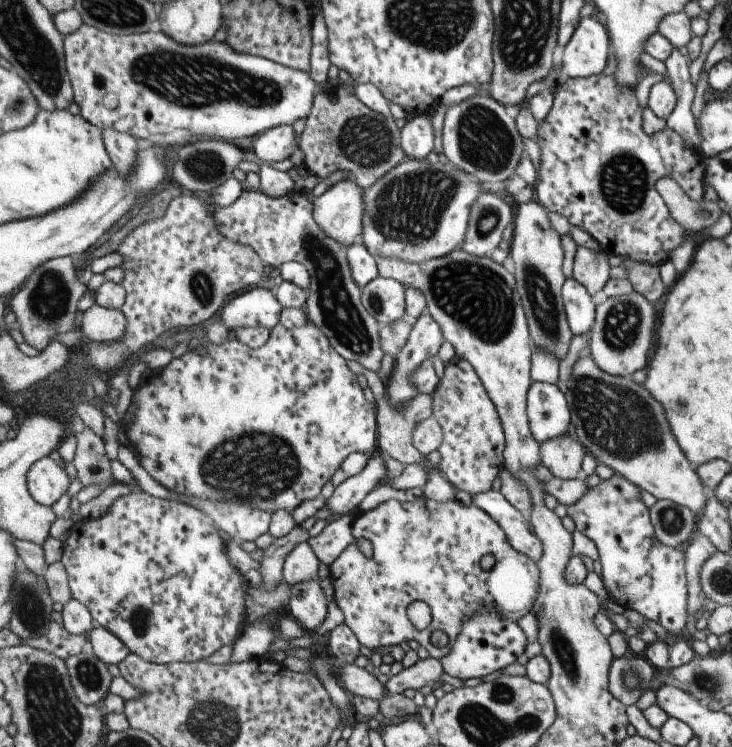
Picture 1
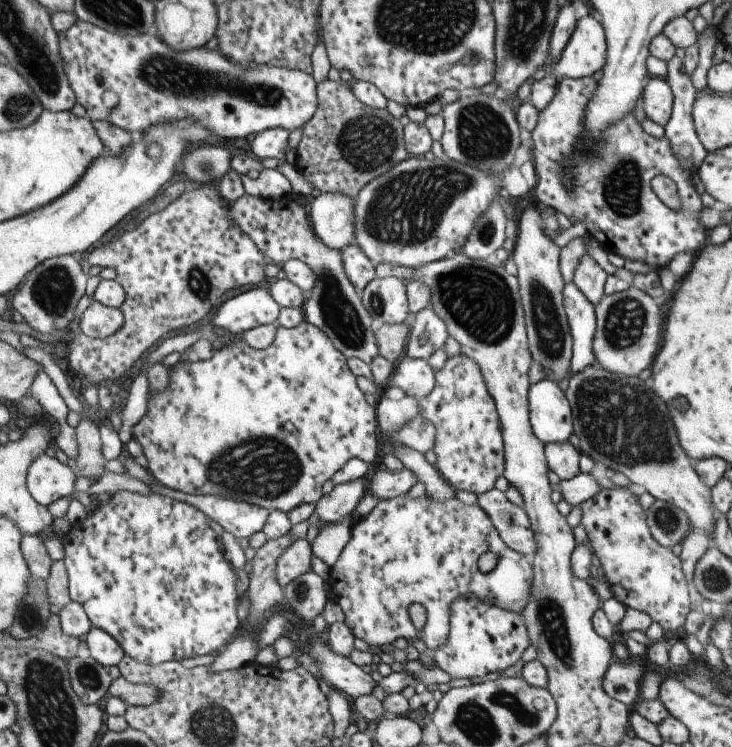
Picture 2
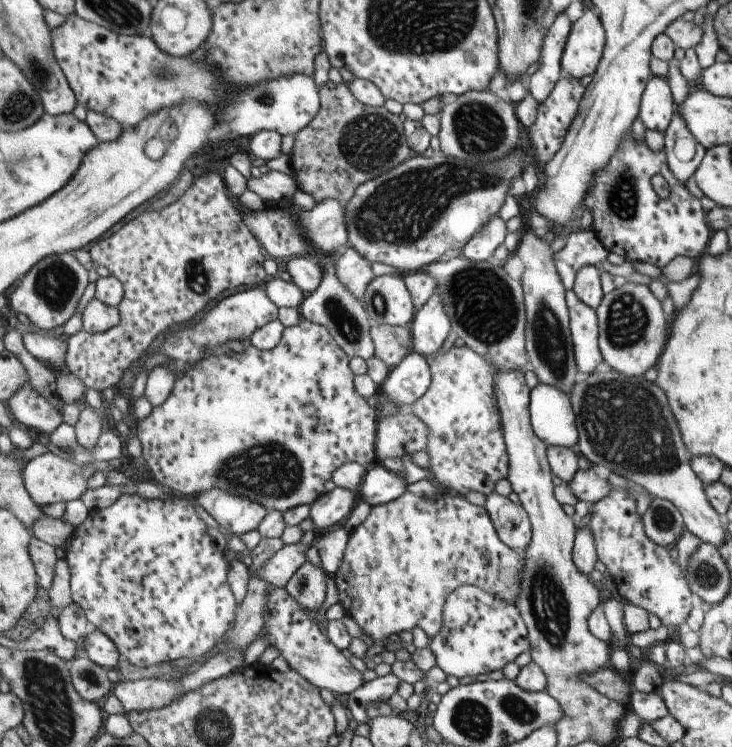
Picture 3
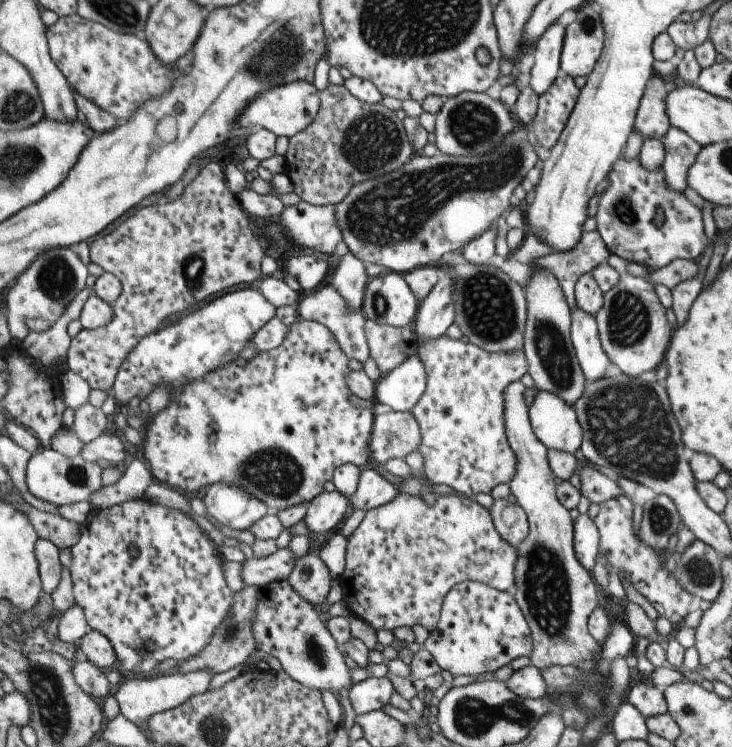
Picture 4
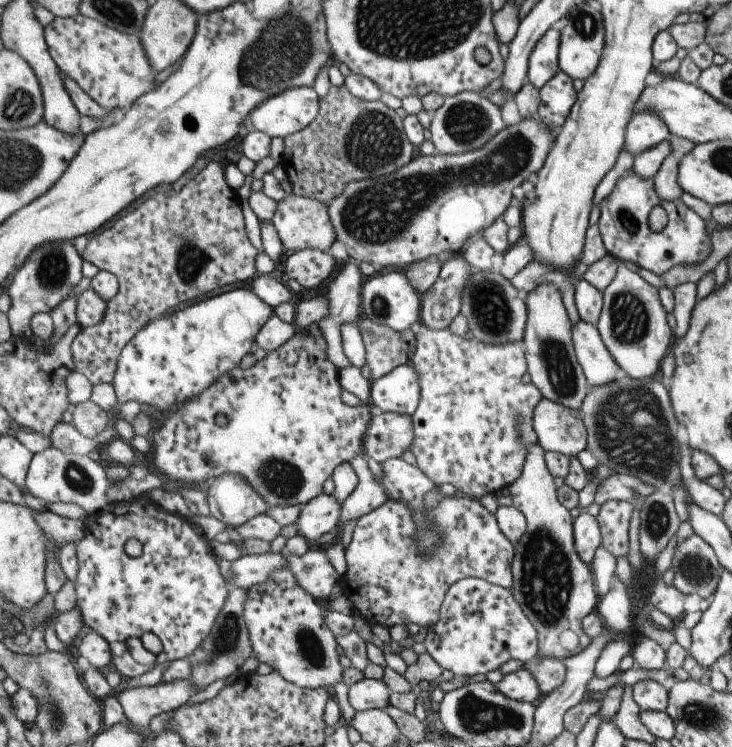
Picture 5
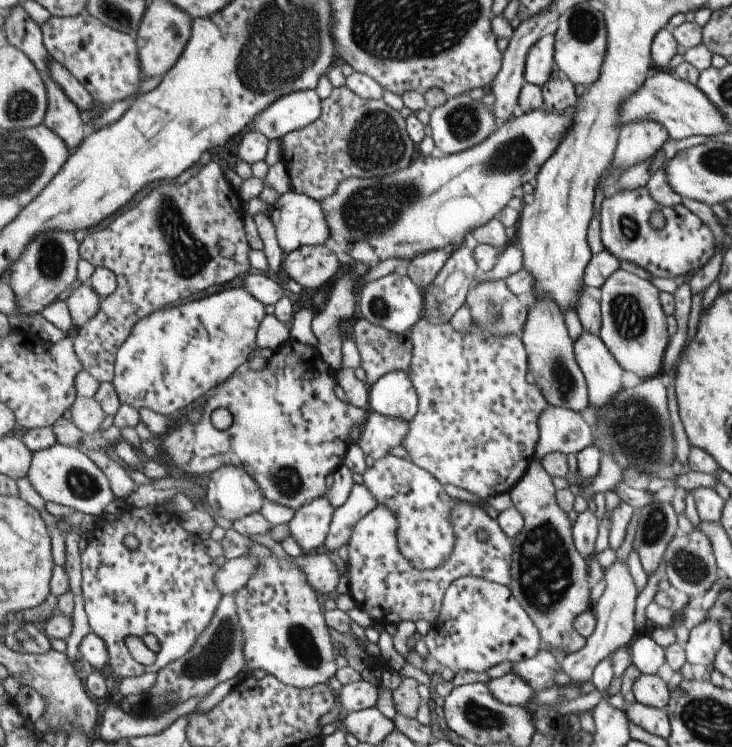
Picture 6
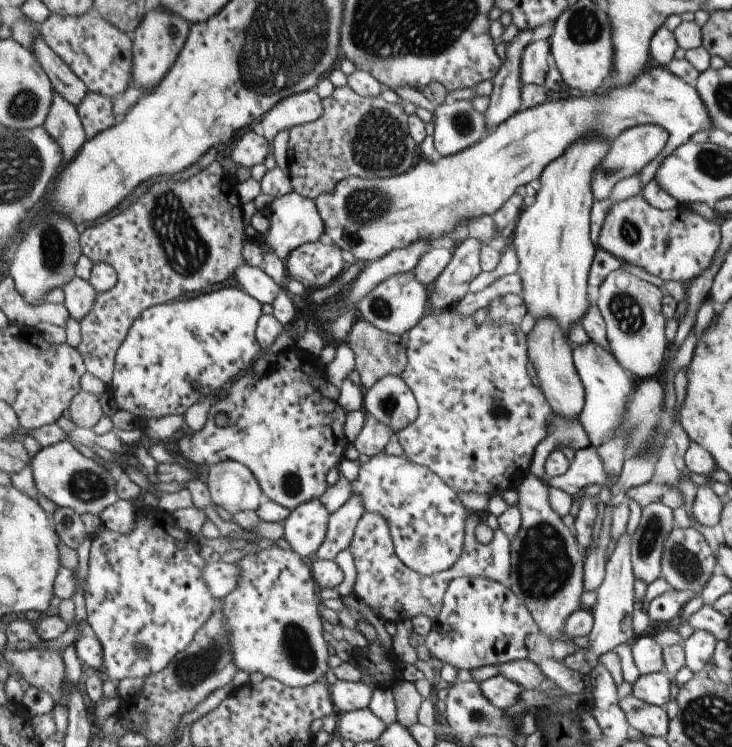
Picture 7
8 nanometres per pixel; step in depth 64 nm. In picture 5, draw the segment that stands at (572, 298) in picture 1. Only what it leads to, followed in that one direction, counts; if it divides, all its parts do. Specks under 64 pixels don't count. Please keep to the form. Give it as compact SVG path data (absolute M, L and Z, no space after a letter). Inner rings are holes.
M580 319L573 327L577 363L591 388L603 387L620 377L620 370L593 325Z

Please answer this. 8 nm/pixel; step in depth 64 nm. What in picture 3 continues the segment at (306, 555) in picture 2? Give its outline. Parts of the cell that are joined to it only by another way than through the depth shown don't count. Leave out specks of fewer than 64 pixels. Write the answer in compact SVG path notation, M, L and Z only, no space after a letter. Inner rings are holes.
M301 542L285 545L259 572L257 576L261 576L265 582L269 582L277 588L285 588L297 570L301 570L301 566L305 566L307 562L307 552L309 545Z

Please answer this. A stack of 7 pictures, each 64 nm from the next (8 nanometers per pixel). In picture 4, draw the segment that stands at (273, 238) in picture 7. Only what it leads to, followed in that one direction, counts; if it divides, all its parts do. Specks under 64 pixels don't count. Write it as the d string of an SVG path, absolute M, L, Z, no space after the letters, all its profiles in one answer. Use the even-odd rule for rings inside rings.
M300 201L286 206L278 219L294 246L311 248L319 254L332 253L337 244L345 240L337 224L335 204L314 205Z

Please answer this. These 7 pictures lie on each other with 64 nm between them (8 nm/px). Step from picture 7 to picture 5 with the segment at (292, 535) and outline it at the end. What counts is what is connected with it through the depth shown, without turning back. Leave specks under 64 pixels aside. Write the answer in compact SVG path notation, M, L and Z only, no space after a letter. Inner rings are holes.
M323 494L304 506L296 523L297 534L307 540L309 546L319 542L323 534L333 531L339 524L342 504L334 494Z

